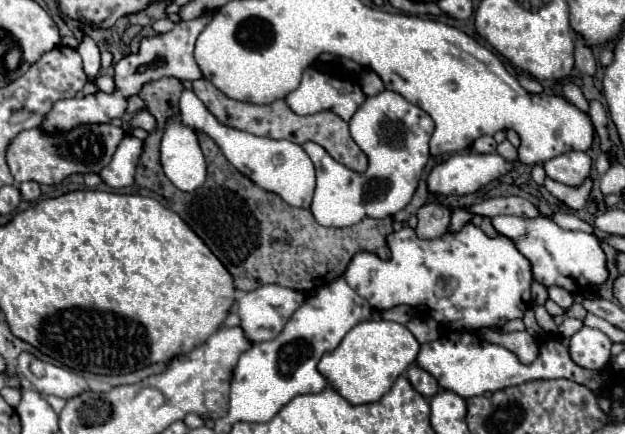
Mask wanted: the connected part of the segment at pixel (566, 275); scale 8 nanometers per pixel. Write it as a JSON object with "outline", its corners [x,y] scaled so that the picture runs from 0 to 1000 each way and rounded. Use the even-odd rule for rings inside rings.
{"outline":[[[794,495],[784,509],[790,528],[800,541],[813,546],[826,565],[826,574],[848,601],[854,647],[874,661],[896,657],[909,666],[912,675],[922,677],[926,675],[925,671],[941,671],[941,661],[960,657],[973,643],[966,578],[960,569],[957,546],[944,537],[906,532],[893,523],[883,505],[867,500],[867,495],[854,505],[838,505],[838,500],[822,500],[822,495]]]}

